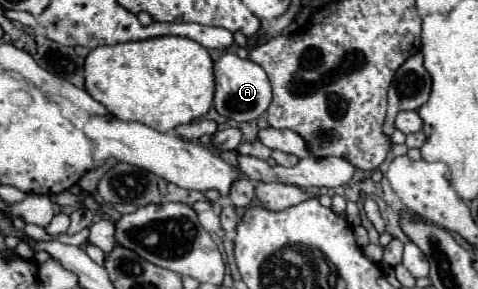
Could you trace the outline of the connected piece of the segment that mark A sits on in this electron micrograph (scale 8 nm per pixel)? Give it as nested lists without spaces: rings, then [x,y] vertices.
[[[224,53],[216,63],[214,63],[214,77],[216,77],[216,95],[214,95],[214,107],[220,115],[234,119],[238,123],[252,121],[260,117],[270,101],[272,101],[272,89],[270,81],[266,77],[266,71],[256,65],[250,59],[240,59],[236,53]]]

